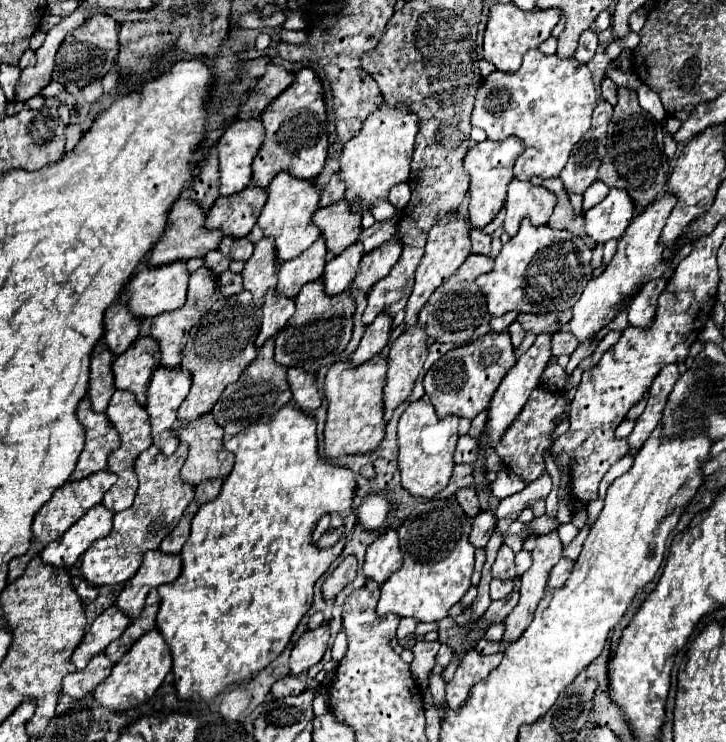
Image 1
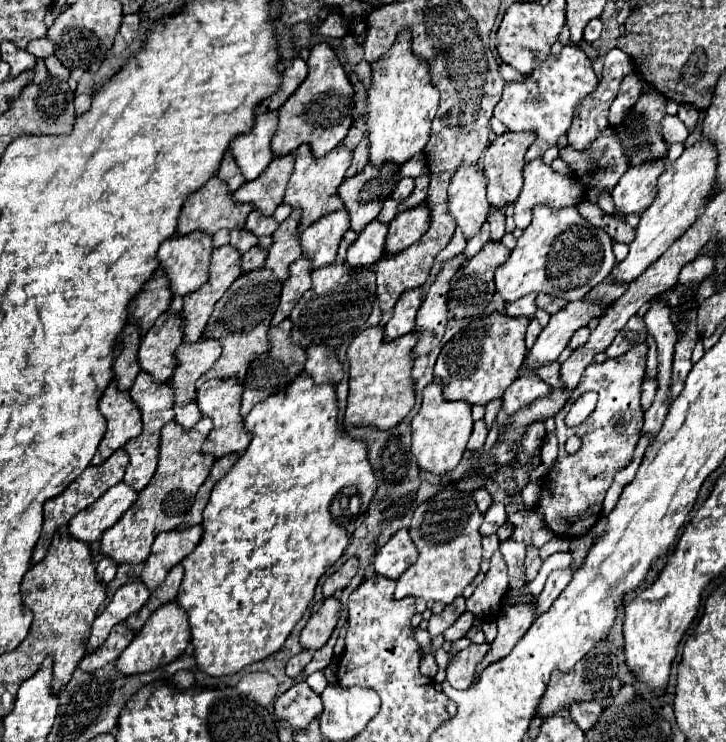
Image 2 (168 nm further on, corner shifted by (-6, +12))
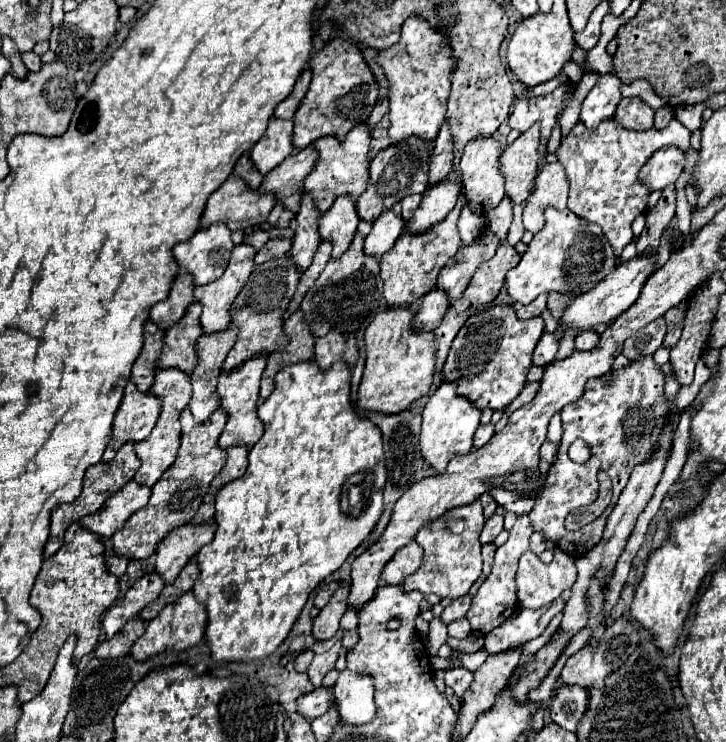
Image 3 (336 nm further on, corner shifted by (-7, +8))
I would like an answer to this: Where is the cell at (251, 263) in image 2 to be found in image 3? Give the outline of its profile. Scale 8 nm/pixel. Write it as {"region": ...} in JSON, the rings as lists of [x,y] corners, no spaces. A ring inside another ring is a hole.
{"region":[[[272,238],[272,240],[268,240],[268,244],[264,244],[264,248],[258,250],[254,262],[256,264],[268,262],[268,260],[272,260],[276,256],[282,256],[290,248],[292,248],[292,238]]]}

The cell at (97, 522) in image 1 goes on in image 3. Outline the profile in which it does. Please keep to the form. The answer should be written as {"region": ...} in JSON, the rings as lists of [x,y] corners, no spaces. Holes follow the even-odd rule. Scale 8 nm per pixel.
{"region":[[[130,480],[122,490],[112,494],[110,500],[98,512],[82,518],[80,524],[98,536],[104,536],[104,538],[112,536],[114,532],[118,532],[124,526],[124,522],[136,510],[140,510],[148,504],[150,494],[152,494],[152,490],[148,486]]]}

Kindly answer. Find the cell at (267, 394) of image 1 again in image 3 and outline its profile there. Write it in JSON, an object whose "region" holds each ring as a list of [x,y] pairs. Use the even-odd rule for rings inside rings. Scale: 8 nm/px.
{"region":[[[296,310],[286,322],[284,322],[284,332],[290,338],[286,350],[282,352],[272,352],[268,356],[268,366],[262,374],[262,386],[260,386],[260,398],[268,398],[270,392],[274,390],[274,376],[278,370],[282,370],[288,364],[298,364],[304,360],[312,360],[314,356],[314,336],[304,322],[304,312]]]}

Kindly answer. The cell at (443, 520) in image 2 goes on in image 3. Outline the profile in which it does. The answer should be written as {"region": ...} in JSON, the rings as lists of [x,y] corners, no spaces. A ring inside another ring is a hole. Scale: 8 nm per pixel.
{"region":[[[480,500],[448,510],[440,520],[426,524],[418,534],[416,542],[424,548],[422,566],[404,580],[404,590],[418,590],[422,594],[434,592],[440,598],[460,598],[468,594],[470,586],[482,574],[482,556],[480,556],[480,532],[486,518],[482,514]]]}

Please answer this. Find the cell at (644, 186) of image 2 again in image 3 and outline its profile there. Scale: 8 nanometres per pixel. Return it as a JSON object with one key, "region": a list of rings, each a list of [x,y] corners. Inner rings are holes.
{"region":[[[664,146],[652,154],[652,158],[640,170],[640,180],[652,190],[662,190],[668,184],[674,184],[684,170],[686,152],[674,146]]]}

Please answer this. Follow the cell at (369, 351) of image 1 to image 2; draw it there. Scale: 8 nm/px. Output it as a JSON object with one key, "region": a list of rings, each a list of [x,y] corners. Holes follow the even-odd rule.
{"region":[[[417,288],[411,292],[403,292],[403,296],[399,296],[393,308],[393,316],[383,326],[383,342],[391,342],[411,332],[411,328],[415,326],[415,312],[419,310],[419,304],[421,294]]]}

